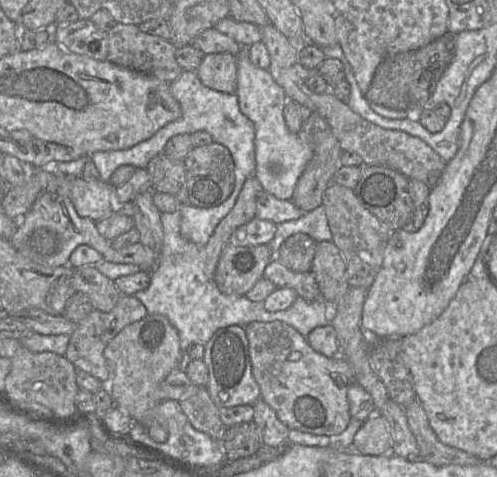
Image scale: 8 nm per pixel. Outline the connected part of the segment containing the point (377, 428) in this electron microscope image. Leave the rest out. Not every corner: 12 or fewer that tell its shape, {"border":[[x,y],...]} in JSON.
{"border":[[380,413],[362,423],[352,450],[394,455],[388,423]]}

